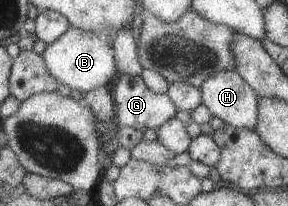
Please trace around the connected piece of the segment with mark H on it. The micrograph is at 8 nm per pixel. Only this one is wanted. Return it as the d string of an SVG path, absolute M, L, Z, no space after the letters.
M221 70L219 74L207 78L207 81L200 86L203 92L203 103L211 115L221 118L226 124L237 128L255 129L259 124L259 93L243 80L243 75L238 71Z

